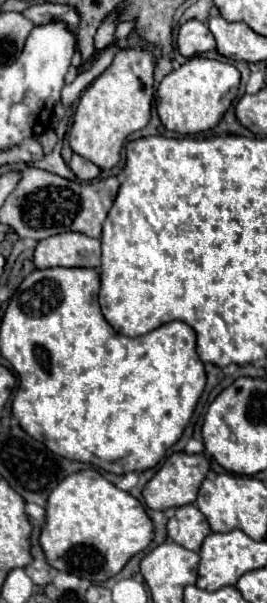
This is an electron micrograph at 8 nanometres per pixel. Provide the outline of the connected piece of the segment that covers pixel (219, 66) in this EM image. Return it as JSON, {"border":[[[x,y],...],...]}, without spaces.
{"border":[[[191,57],[179,69],[171,71],[157,89],[155,107],[161,123],[175,133],[193,135],[215,127],[223,113],[231,107],[239,91],[239,71],[225,61],[213,61],[205,57]]]}

